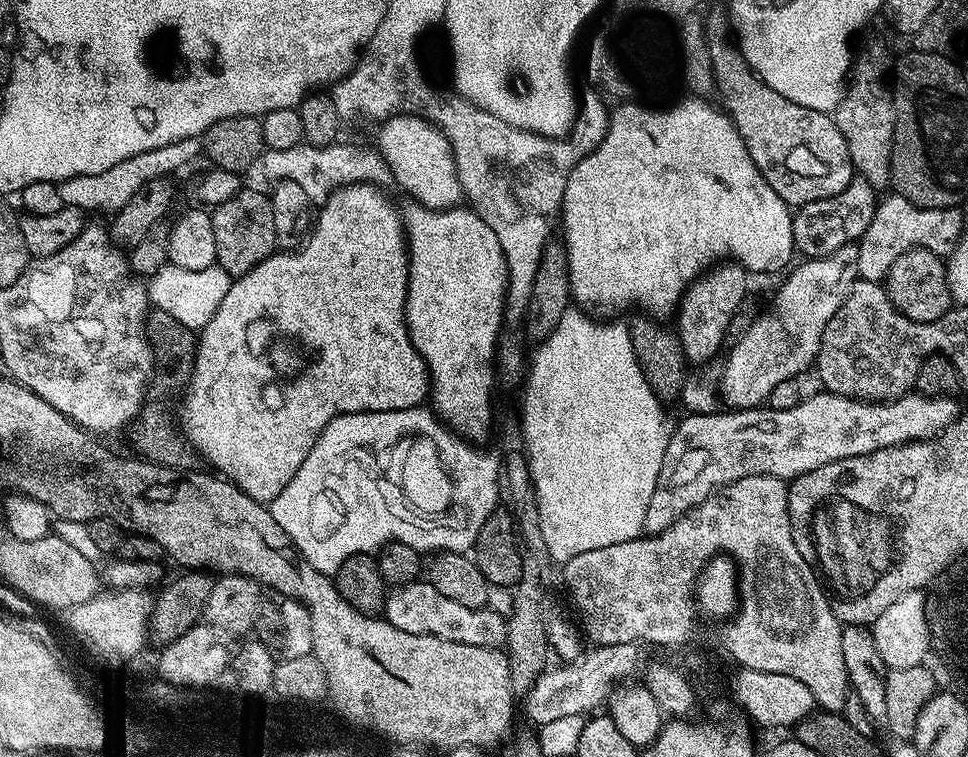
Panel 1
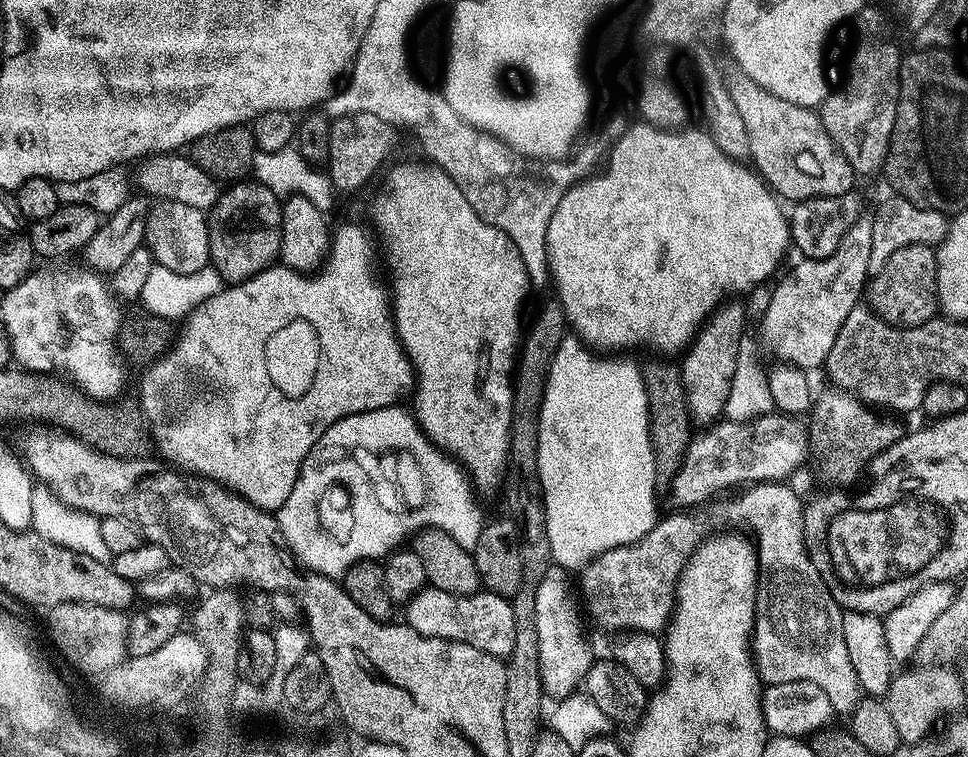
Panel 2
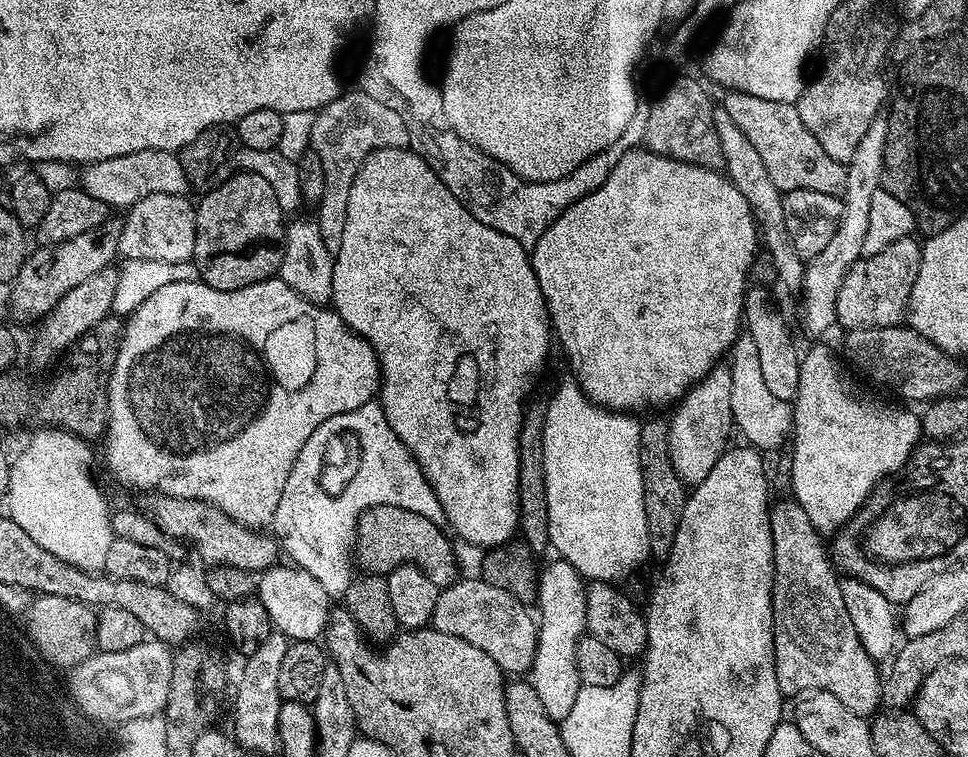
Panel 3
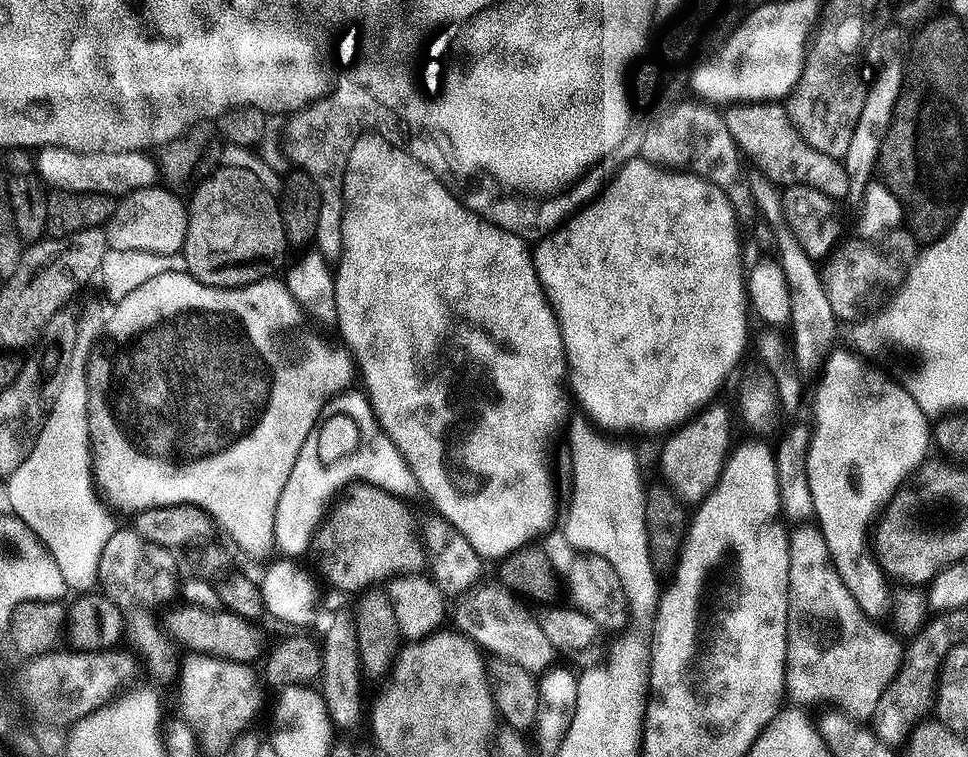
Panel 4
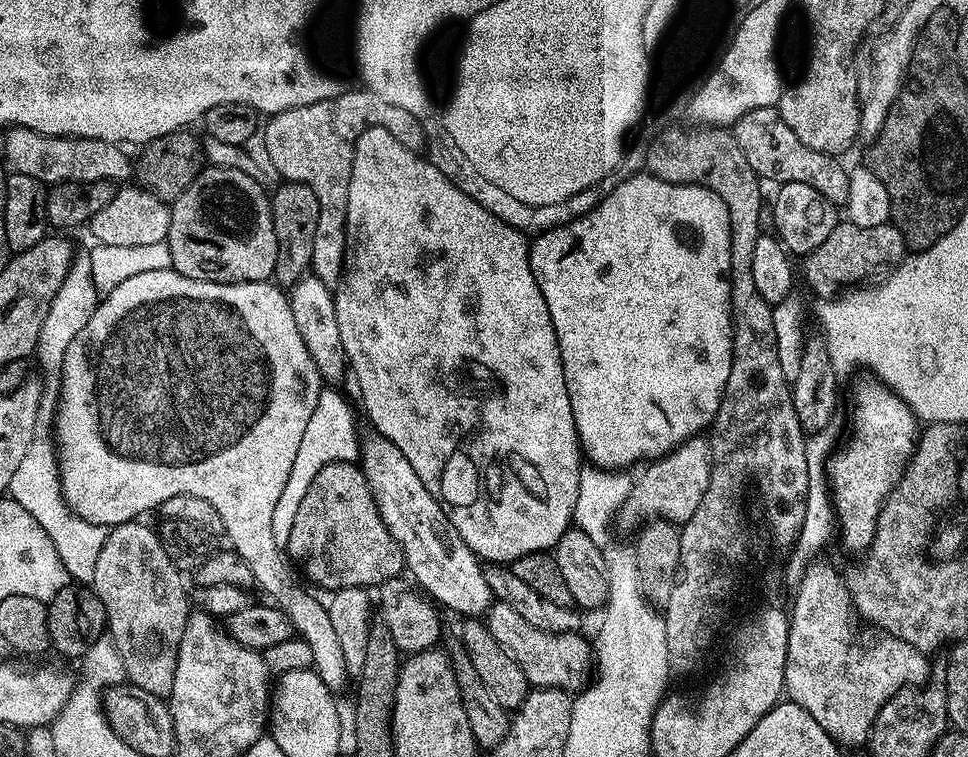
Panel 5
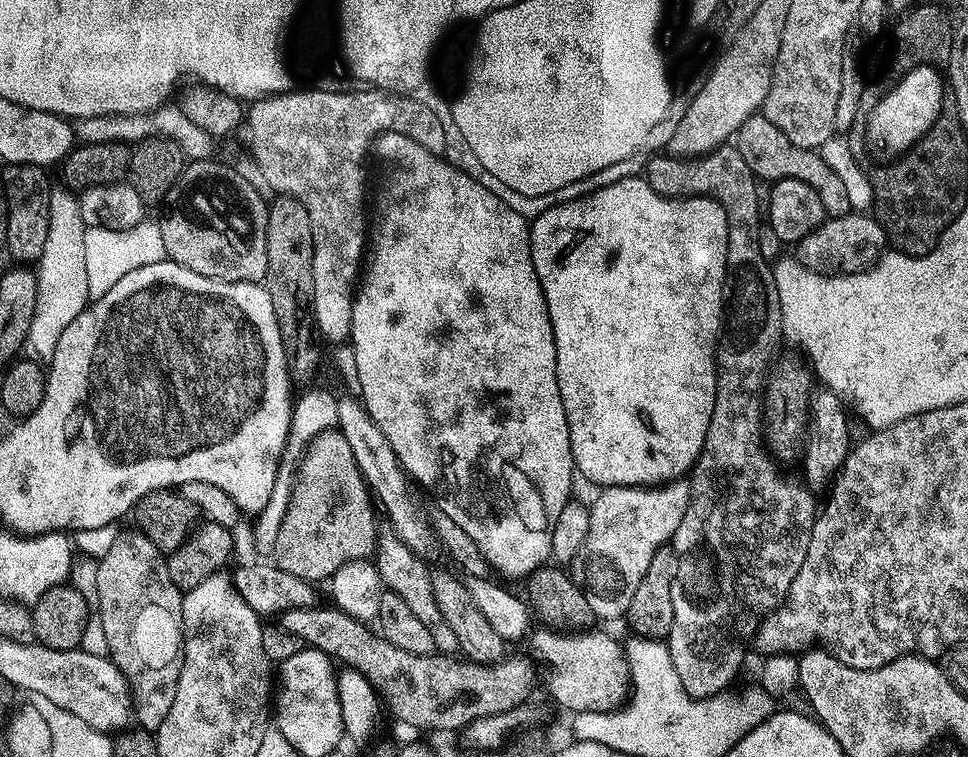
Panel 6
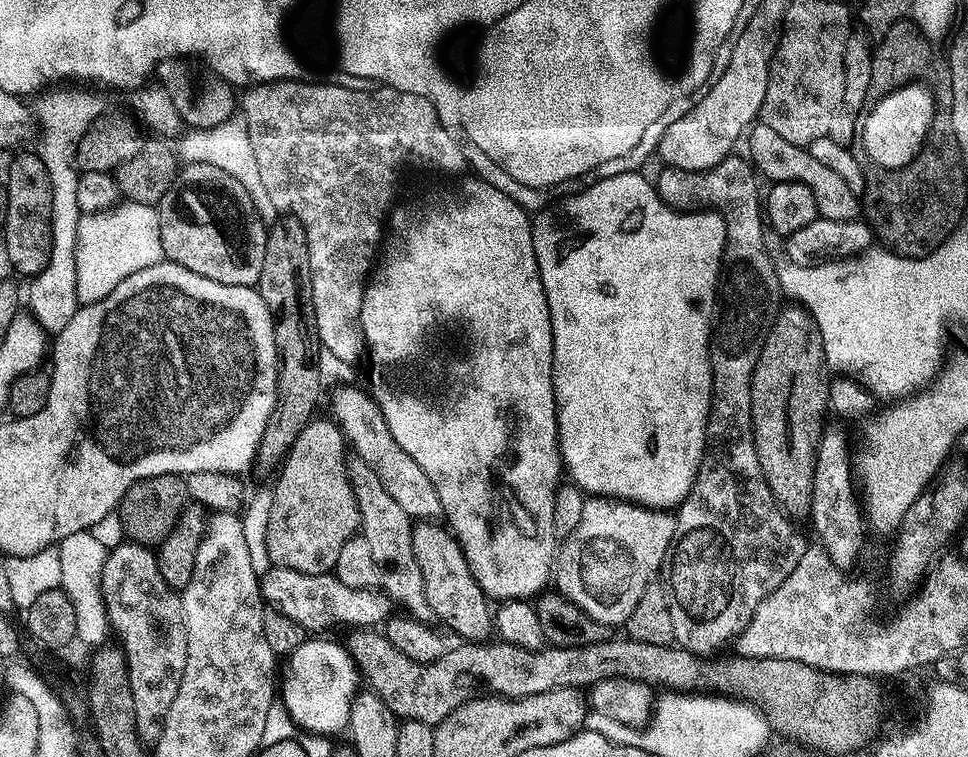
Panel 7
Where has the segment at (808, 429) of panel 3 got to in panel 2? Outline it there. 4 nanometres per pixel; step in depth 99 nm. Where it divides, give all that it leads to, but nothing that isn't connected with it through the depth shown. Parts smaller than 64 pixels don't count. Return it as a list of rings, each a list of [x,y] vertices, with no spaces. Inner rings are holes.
[[[831,390],[815,397],[810,409],[812,416],[812,428],[810,424],[810,444],[816,450],[816,468],[824,480],[829,480],[832,486],[848,486],[848,483],[856,475],[863,473],[868,467],[868,461],[872,460],[882,450],[886,450],[893,442],[899,440],[902,435],[902,428],[899,428],[892,420],[883,420],[875,416],[871,407],[865,406],[855,396],[849,396],[847,392]]]

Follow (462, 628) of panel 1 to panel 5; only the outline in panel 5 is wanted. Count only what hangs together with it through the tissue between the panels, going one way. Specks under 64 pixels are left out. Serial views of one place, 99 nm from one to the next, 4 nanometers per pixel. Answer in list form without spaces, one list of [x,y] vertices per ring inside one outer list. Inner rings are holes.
[[[499,602],[493,603],[486,613],[486,623],[490,634],[498,638],[500,645],[507,650],[508,655],[522,666],[522,674],[526,674],[529,685],[541,688],[559,688],[561,690],[579,689],[580,684],[580,656],[591,657],[593,645],[588,644],[575,632],[547,632],[538,630],[538,626],[530,626],[518,610],[510,610],[510,606]]]

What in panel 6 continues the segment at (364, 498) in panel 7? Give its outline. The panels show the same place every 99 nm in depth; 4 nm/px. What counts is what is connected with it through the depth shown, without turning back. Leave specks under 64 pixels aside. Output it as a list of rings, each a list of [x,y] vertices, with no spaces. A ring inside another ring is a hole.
[[[388,534],[385,540],[383,537],[379,541],[374,563],[385,589],[405,599],[410,605],[410,610],[426,625],[426,630],[430,630],[430,635],[434,637],[436,652],[441,656],[455,657],[460,652],[458,634],[454,634],[454,630],[442,616],[442,610],[438,608],[438,598],[434,598],[434,586],[432,585],[433,573],[428,572],[427,566],[416,555],[413,549],[407,548],[400,541],[399,536]]]

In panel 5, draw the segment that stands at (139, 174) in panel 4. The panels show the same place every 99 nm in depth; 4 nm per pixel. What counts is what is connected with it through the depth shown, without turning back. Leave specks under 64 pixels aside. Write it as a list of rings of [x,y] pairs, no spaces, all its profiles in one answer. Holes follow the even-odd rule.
[[[13,125],[5,132],[4,152],[12,172],[37,177],[45,185],[68,181],[85,182],[111,180],[122,182],[132,174],[132,160],[122,152],[123,147],[104,139],[86,139],[82,136],[45,135],[28,127]]]

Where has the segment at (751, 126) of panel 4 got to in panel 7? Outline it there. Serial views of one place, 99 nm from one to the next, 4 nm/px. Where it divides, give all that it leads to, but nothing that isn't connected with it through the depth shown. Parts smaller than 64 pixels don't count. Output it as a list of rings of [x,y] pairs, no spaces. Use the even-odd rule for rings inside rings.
[[[763,122],[753,123],[746,136],[746,144],[747,140],[746,156],[753,169],[763,179],[765,176],[768,182],[778,184],[802,182],[802,186],[810,186],[810,190],[814,194],[817,213],[823,219],[846,222],[855,220],[861,215],[862,200],[858,193],[850,190],[850,186],[846,186],[846,181],[836,171],[830,170],[830,166],[818,162],[818,158],[814,158],[814,154],[808,148],[794,146],[794,142],[786,142],[786,138],[782,138],[776,131],[770,130],[770,126],[766,126]]]

